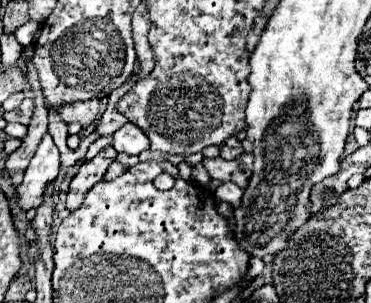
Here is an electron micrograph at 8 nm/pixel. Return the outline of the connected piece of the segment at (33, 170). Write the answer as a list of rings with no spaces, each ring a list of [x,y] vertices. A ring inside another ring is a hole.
[[[46,133],[26,169],[24,181],[18,185],[18,197],[24,211],[30,207],[38,207],[42,201],[42,193],[48,181],[54,181],[60,167],[60,153],[52,141],[52,135]]]

